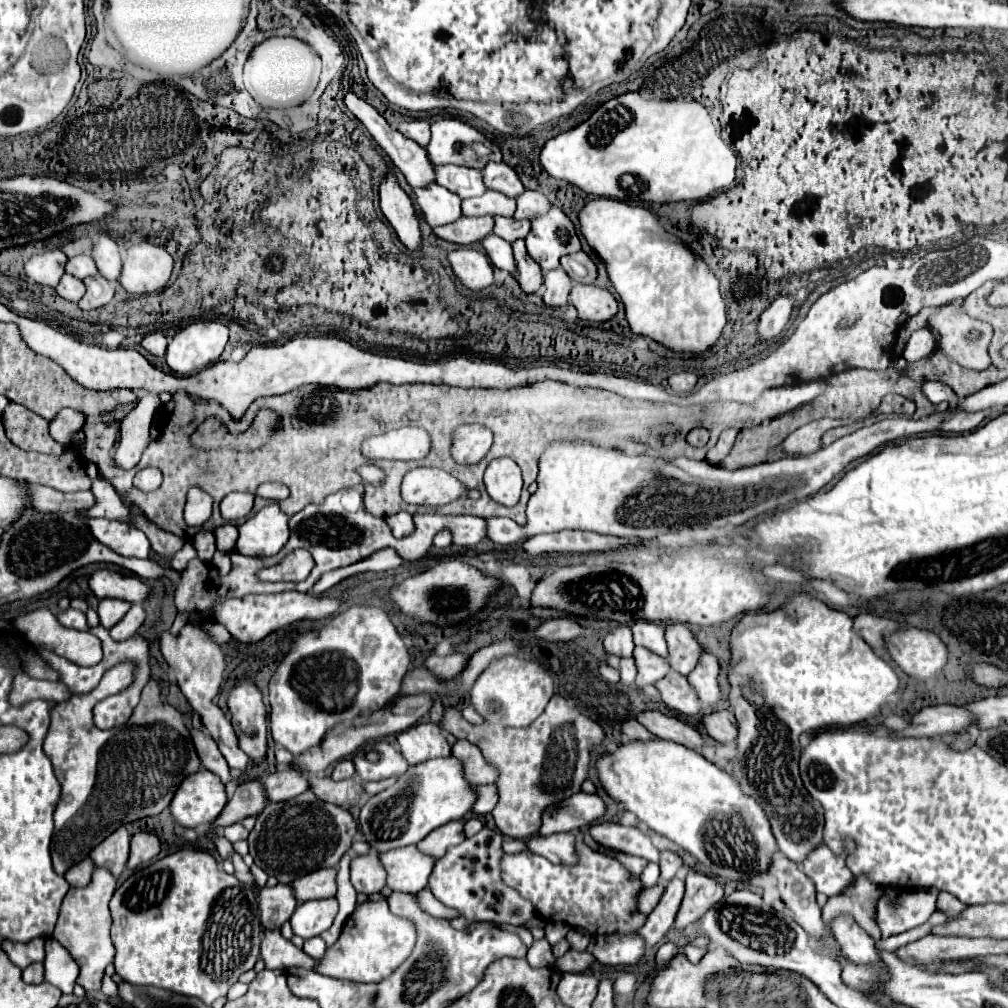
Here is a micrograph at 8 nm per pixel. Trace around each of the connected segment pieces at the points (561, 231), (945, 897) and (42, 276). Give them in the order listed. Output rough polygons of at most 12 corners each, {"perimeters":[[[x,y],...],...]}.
{"perimeters":[[[552,206],[532,220],[528,254],[544,272],[580,250],[574,224]],[[948,892],[938,894],[936,910],[946,920],[958,918],[964,906]],[[50,250],[26,262],[26,276],[56,286],[64,276],[66,254]]]}

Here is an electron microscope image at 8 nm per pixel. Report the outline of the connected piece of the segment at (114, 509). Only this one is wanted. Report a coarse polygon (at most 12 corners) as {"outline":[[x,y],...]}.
{"outline":[[95,464],[86,473],[98,501],[78,518],[106,518],[130,524],[129,510]]}

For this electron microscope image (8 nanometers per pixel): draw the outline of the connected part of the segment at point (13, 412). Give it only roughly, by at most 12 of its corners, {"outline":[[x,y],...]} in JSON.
{"outline":[[20,404],[4,410],[8,438],[48,452],[48,422]]}

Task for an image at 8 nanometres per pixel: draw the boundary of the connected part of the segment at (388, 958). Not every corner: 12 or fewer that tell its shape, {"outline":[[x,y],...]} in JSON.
{"outline":[[386,900],[356,906],[312,970],[380,982],[408,958],[416,928]]}

